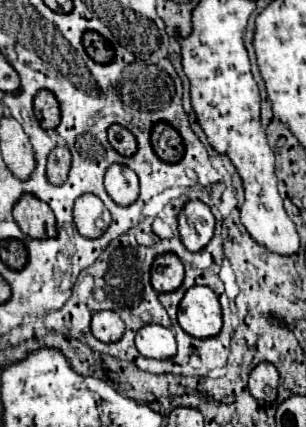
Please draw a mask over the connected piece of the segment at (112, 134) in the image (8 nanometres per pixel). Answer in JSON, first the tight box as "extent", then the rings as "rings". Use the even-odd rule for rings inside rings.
{"extent":[108,125,138,157],"rings":[[[112,125],[112,129],[108,129],[108,139],[110,145],[124,157],[132,157],[138,151],[136,137],[132,137],[132,133],[120,125]]]}

